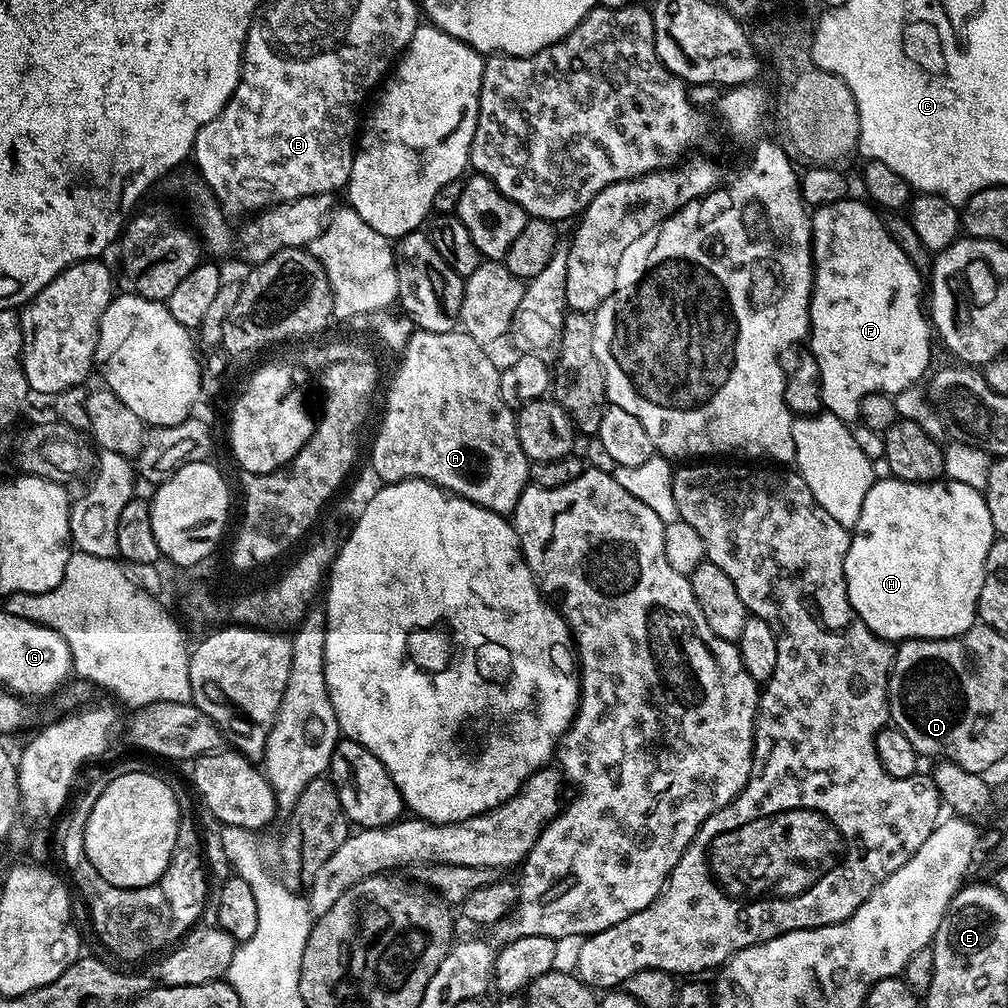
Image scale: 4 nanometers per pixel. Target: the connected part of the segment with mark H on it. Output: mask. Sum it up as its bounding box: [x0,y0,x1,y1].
[844,478,996,642]

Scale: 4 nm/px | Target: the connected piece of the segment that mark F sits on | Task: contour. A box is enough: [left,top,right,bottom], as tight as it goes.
[808,198,934,422]

